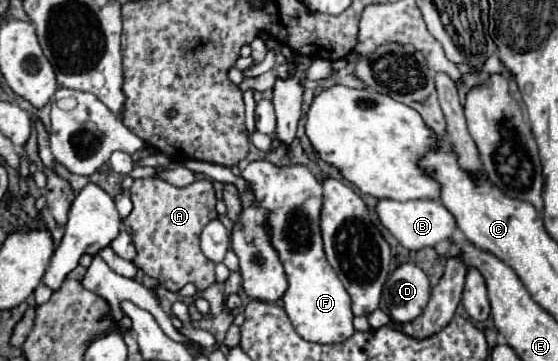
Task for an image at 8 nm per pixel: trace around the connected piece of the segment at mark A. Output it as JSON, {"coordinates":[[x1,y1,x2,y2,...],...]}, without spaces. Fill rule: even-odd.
{"coordinates":[[148,177,134,179,130,191,134,207,130,215,122,219,122,225,136,245,136,257,132,263,148,277,158,279,158,283,172,293,188,283,194,283,198,291,208,289,216,281,214,263,200,251,200,233,206,223,218,217,212,181,200,179,186,187,174,187,160,177]]}

